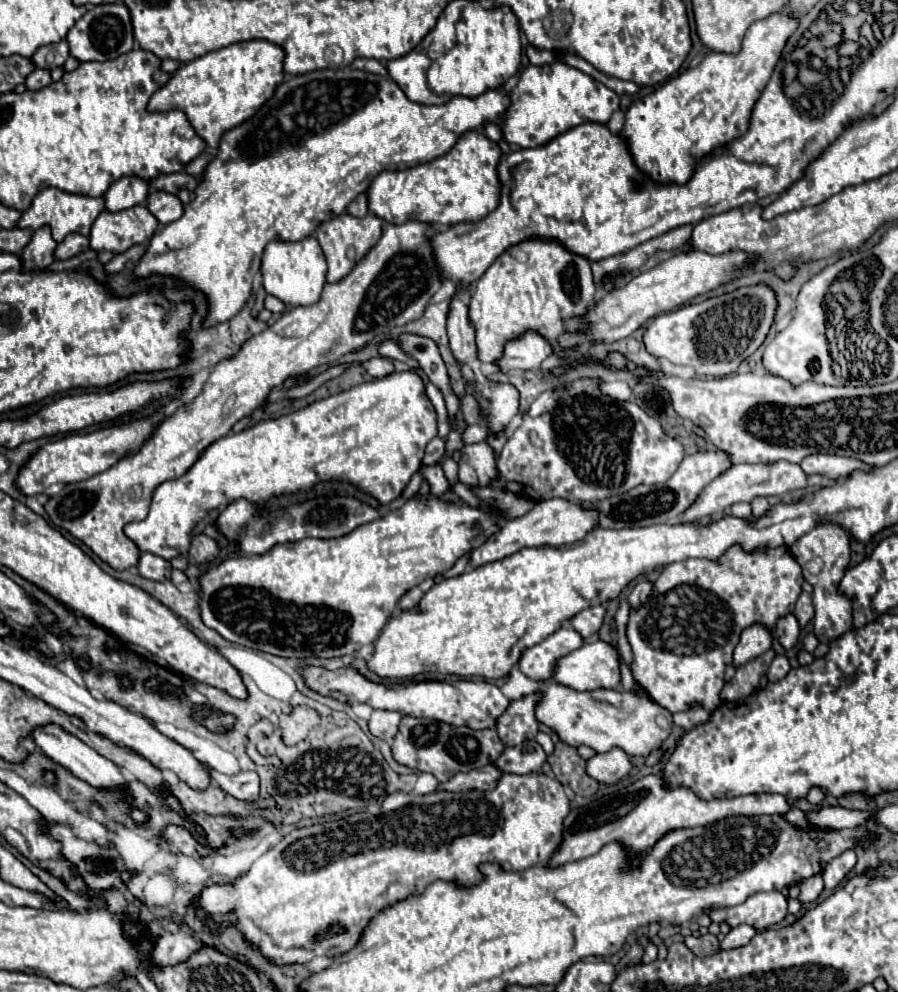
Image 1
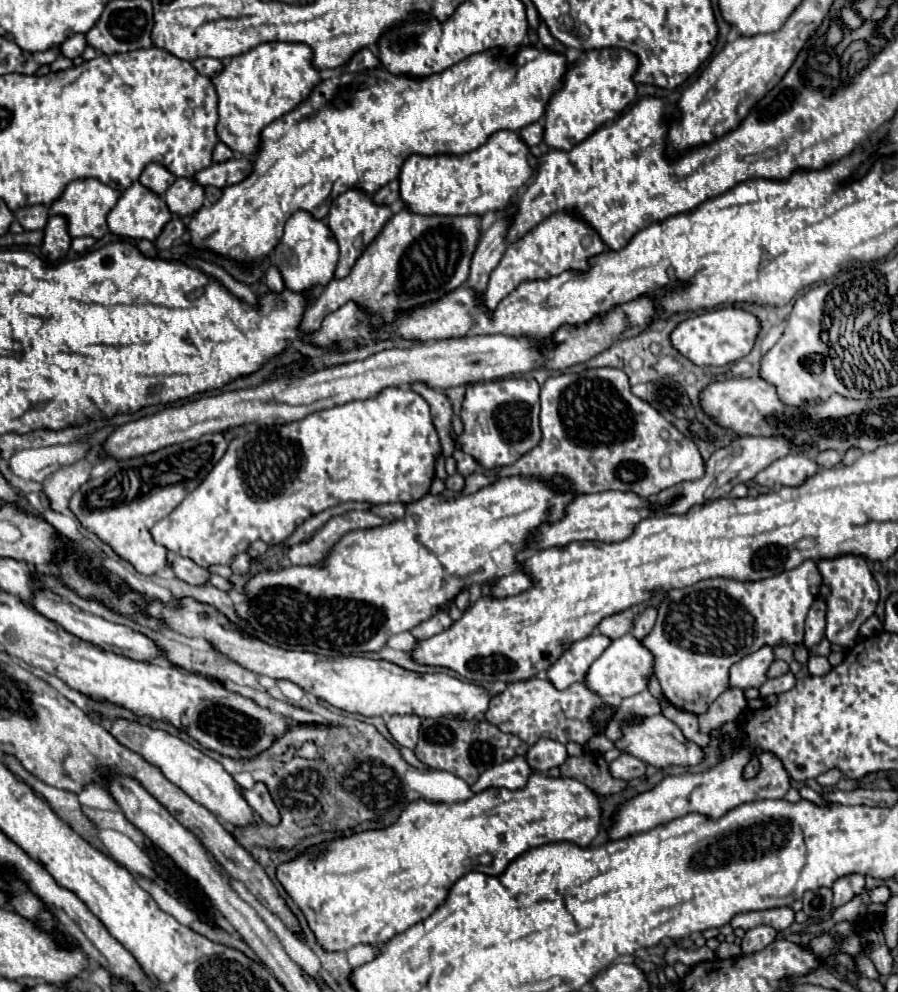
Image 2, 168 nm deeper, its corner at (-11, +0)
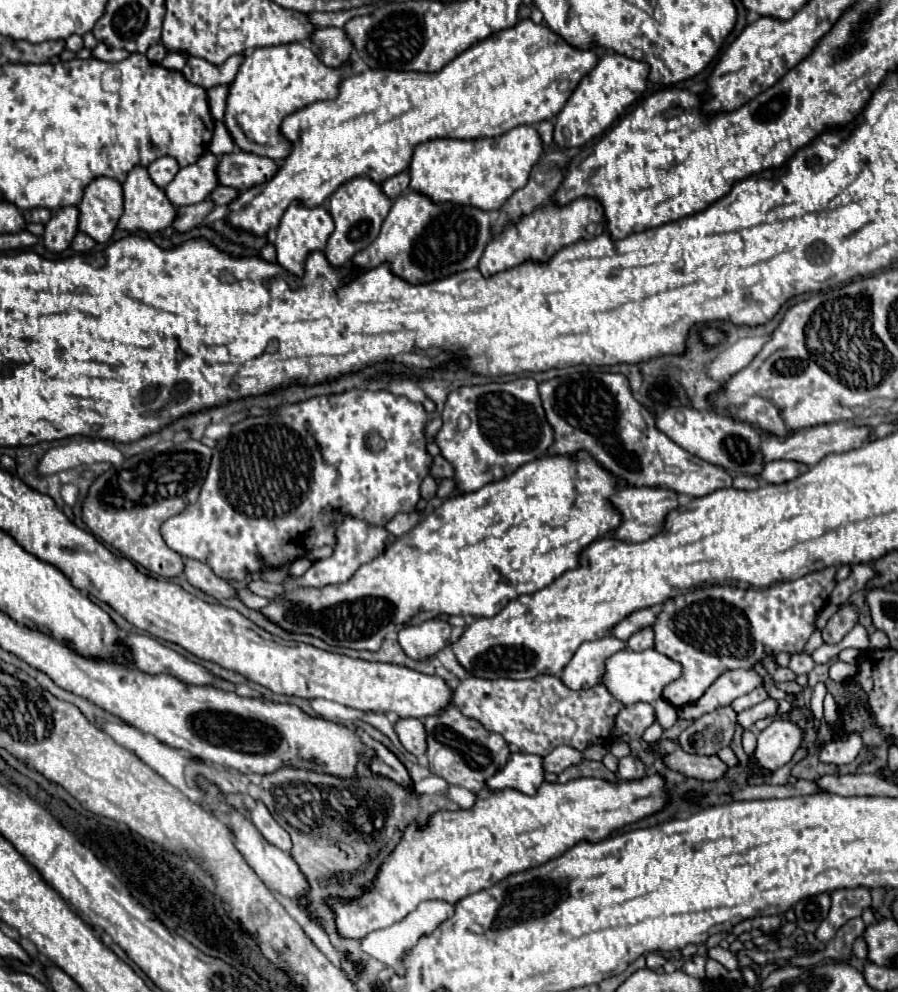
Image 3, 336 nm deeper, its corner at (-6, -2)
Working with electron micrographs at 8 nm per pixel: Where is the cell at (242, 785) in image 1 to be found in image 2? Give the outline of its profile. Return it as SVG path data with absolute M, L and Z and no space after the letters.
M256 782L254 788L242 790L242 796L244 796L244 800L250 804L250 808L252 808L264 822L268 822L268 824L278 824L280 814L278 814L278 810L276 810L276 806L274 806L274 802L272 802L272 798L270 798L270 792L268 792L268 788L266 788L264 782Z

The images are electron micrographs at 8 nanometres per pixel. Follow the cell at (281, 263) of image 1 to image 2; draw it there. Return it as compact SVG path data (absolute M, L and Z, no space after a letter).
M296 212L288 218L284 236L272 254L272 264L280 270L284 284L292 292L304 292L314 284L326 286L334 278L334 268L338 264L338 244L328 232L326 222L312 220L308 212Z

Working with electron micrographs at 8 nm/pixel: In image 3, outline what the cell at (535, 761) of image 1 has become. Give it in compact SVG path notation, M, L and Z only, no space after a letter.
M557 746L549 756L543 758L543 766L547 772L561 774L569 766L577 766L583 762L583 754L571 746Z

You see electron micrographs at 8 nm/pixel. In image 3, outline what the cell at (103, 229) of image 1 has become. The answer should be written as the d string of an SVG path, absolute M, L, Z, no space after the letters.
M135 166L123 182L125 212L119 218L119 228L127 232L157 232L173 224L177 210L149 178L145 166Z

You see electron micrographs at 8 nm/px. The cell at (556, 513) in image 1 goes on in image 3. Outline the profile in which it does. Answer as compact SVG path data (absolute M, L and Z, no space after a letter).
M629 486L629 488L623 488L621 492L617 492L615 496L611 496L611 504L623 514L623 522L615 530L615 538L625 540L625 542L645 542L663 530L667 514L679 506L679 500L677 500L675 490Z

